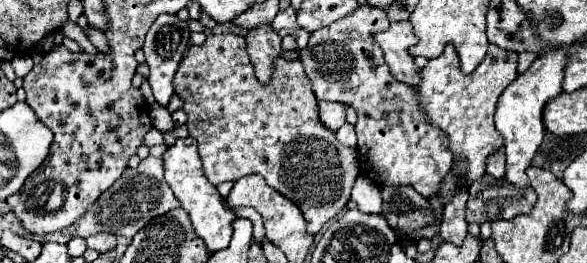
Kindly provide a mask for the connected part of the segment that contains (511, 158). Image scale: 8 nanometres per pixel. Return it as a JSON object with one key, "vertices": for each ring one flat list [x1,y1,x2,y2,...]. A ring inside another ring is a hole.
{"vertices":[[558,49,558,51,548,51,540,55,534,65,518,75,514,83,506,87,506,91,500,95,498,105,496,105,496,129,504,137,504,149,506,149,506,175,504,179,512,183,512,187,526,189,530,185,526,177,526,167,532,163,542,139,544,139,544,123,542,123,542,109,544,105,562,93,562,77,564,77,564,63,568,57]]}

